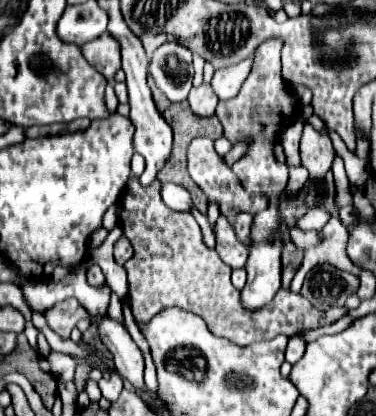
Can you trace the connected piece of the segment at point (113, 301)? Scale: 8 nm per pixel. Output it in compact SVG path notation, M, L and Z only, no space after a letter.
M112 292L112 295L110 297L110 303L108 307L108 314L119 321L121 324L125 325L124 318L123 318L123 309L121 305L120 299L118 299L118 296Z

